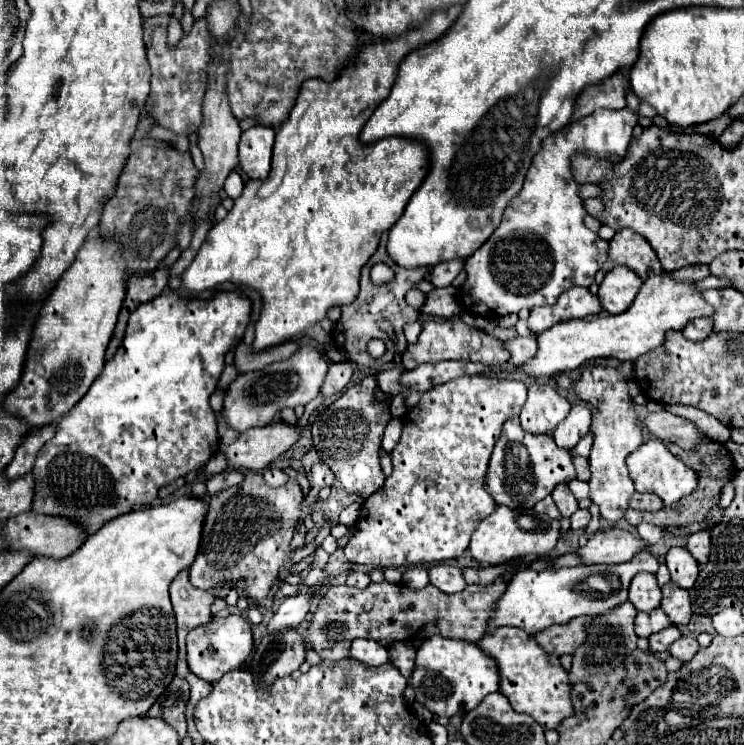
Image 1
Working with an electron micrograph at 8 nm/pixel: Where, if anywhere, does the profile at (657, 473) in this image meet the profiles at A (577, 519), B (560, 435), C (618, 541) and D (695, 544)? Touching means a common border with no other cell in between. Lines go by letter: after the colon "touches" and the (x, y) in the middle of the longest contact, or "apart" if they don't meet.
A: apart
B: apart
C: apart
D: apart

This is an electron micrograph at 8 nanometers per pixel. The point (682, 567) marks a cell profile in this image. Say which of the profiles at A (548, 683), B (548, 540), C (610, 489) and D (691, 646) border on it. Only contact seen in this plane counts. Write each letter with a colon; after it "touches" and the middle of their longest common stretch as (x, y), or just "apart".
A: apart
B: apart
C: apart
D: apart

